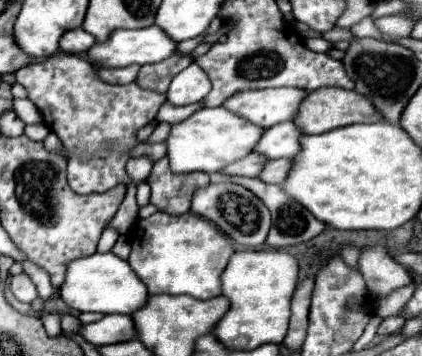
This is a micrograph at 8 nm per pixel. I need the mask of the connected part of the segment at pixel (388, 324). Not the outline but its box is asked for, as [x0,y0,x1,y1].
[377,316,405,336]

